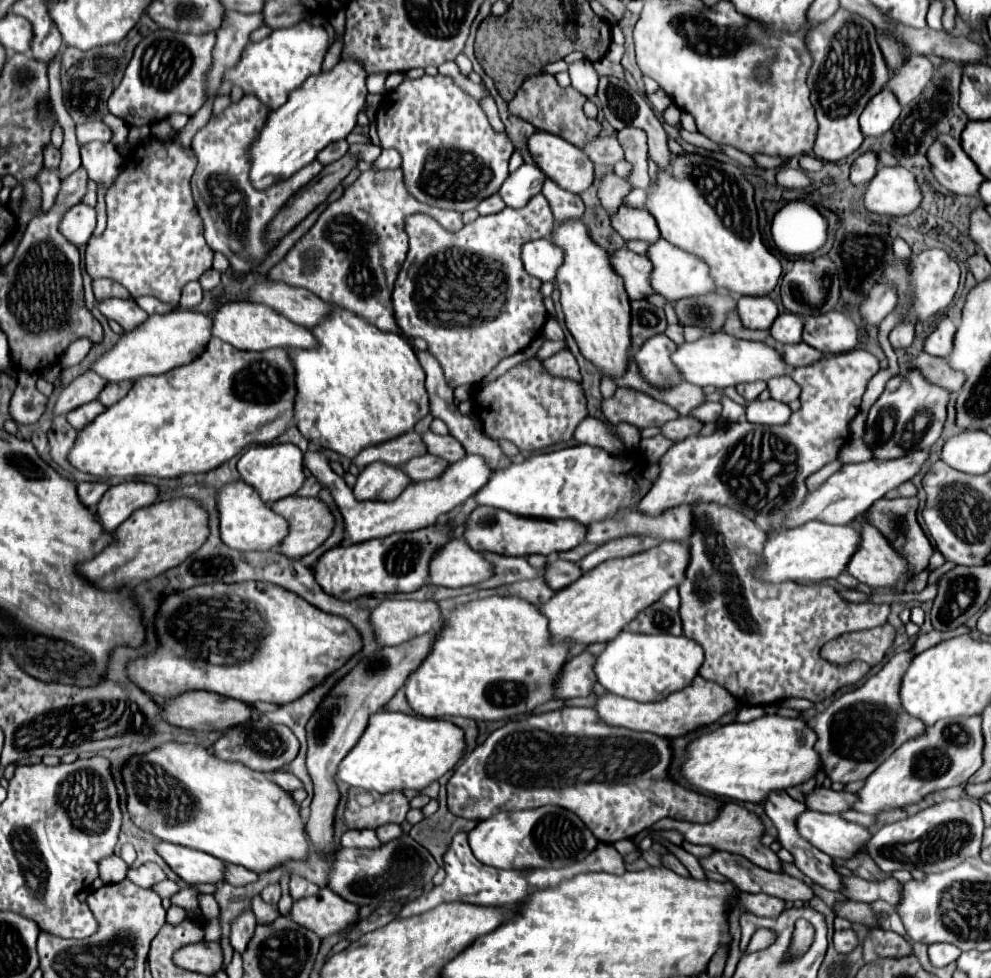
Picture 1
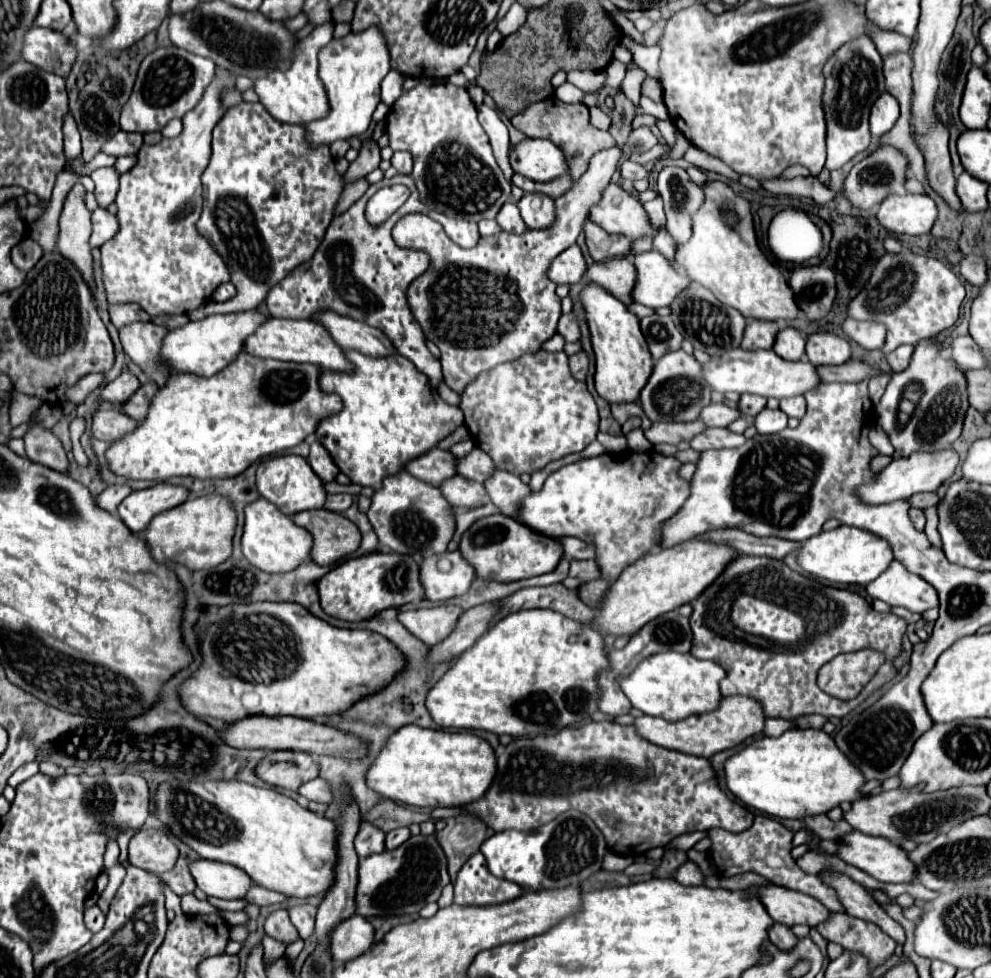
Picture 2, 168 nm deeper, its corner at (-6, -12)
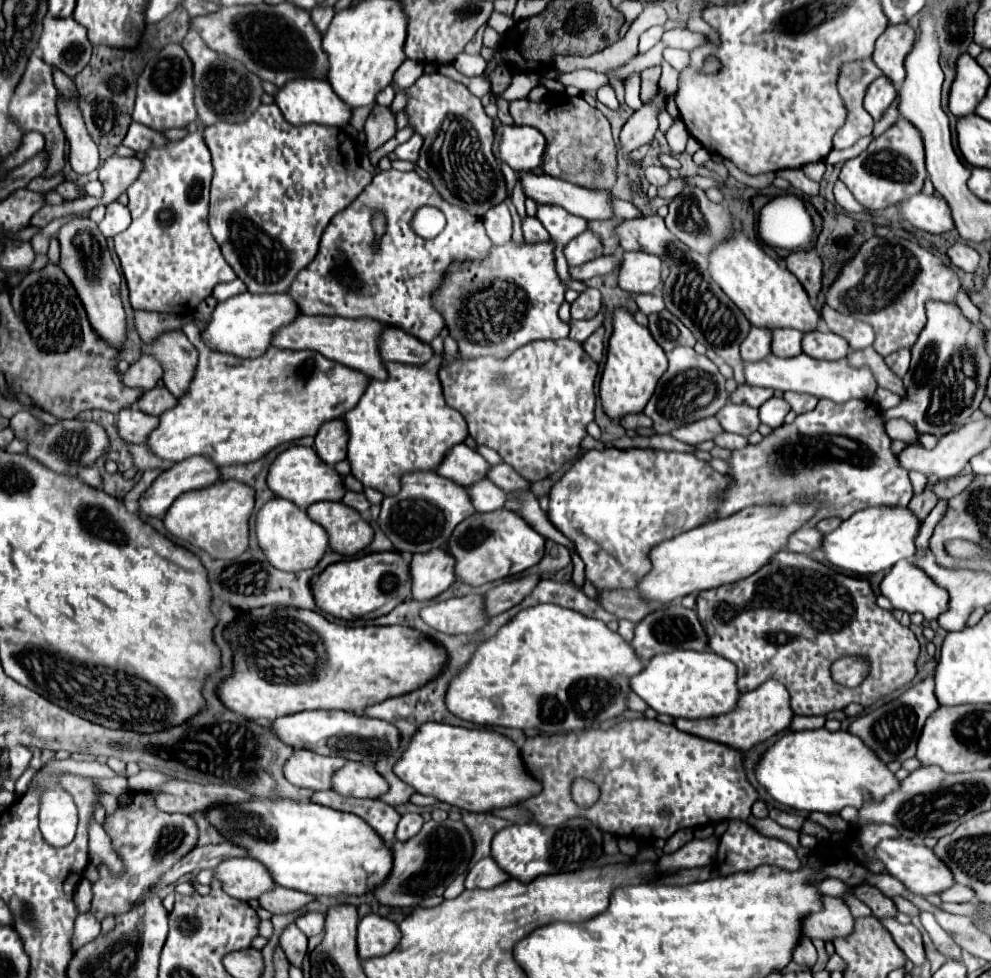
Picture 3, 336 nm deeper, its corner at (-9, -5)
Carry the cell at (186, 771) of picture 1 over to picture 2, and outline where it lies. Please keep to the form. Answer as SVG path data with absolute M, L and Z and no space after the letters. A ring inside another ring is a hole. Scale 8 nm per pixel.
M237 779L231 781L169 781L161 783L153 799L153 815L169 827L169 833L191 847L203 859L231 863L243 869L257 885L285 893L287 897L311 897L325 893L333 883L335 867L335 835L337 825L313 811L301 807L295 799L275 789L255 787Z

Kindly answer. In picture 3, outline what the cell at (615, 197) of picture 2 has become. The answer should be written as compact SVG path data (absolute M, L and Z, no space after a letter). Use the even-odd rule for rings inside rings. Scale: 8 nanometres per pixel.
M524 172L518 174L526 198L532 198L536 204L554 204L562 206L574 216L588 220L608 220L612 218L612 208L608 202L608 192L588 190L548 174Z

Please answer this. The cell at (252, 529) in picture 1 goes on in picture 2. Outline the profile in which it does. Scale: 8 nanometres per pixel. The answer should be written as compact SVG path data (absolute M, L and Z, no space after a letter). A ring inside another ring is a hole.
M263 497L255 499L245 507L245 525L241 537L241 551L245 559L265 571L265 573L287 573L293 571L303 559L309 557L313 547L313 537L303 527L297 527L287 515L283 515L273 503L265 501Z

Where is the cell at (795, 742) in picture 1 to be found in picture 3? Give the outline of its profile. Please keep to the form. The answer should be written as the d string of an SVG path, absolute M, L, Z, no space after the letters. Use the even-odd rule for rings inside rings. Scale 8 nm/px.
M826 728L790 732L782 736L762 756L756 768L756 778L780 804L802 812L824 814L840 812L846 806L860 810L860 806L864 806L864 790L870 792L872 802L880 802L880 798L900 786L886 762L880 762L880 758L876 758L876 754L872 754L860 738L846 730L830 732Z

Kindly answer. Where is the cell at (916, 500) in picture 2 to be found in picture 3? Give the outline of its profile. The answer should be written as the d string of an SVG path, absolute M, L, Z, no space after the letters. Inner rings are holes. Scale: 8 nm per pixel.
M972 472L970 474L960 474L960 476L956 476L956 478L950 478L950 480L944 480L944 482L938 482L936 486L934 486L934 492L938 494L938 498L952 498L952 496L956 496L956 494L960 494L968 484L970 484L970 480L972 480Z

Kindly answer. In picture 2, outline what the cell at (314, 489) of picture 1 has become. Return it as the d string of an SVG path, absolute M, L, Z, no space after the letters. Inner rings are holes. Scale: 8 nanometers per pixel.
M347 493L327 495L327 499L325 499L325 503L323 503L325 509L329 509L329 511L337 511L337 513L345 511L349 505L351 505L351 495L347 495Z

